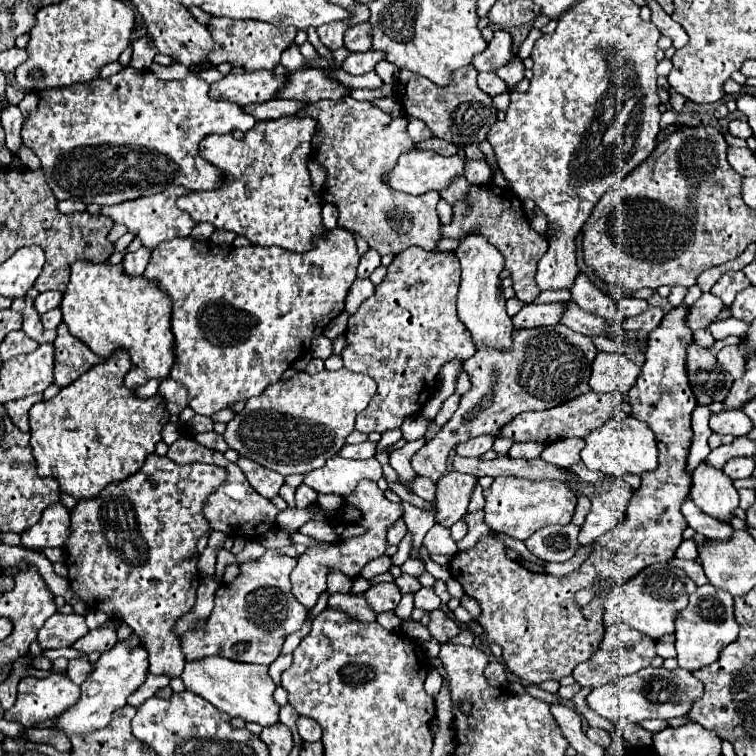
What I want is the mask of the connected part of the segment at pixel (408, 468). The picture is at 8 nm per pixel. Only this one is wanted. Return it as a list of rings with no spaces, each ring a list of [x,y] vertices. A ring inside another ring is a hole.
[[[420,437],[420,439],[416,439],[416,441],[406,443],[402,449],[390,453],[390,457],[388,457],[388,465],[394,467],[394,469],[398,471],[400,479],[402,479],[404,483],[408,483],[410,477],[416,477],[416,473],[414,473],[414,469],[412,469],[412,465],[410,465],[410,459],[412,459],[412,455],[414,455],[424,443],[426,443],[426,439]]]

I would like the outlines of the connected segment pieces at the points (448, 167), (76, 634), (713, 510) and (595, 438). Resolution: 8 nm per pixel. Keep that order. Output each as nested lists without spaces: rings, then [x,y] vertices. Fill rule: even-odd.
[[[412,147],[408,153],[402,153],[384,181],[396,191],[410,195],[422,195],[426,191],[440,191],[448,181],[464,173],[462,157],[442,157],[438,153]]]
[[[54,613],[38,631],[38,641],[42,649],[58,649],[58,647],[70,647],[86,633],[88,627],[82,615]]]
[[[704,461],[692,471],[690,499],[720,521],[734,517],[732,511],[738,507],[738,491],[734,489],[732,479],[722,469]]]
[[[626,417],[622,421],[610,419],[600,429],[592,431],[586,437],[586,447],[580,453],[584,465],[592,471],[600,471],[604,475],[624,477],[624,475],[642,475],[654,471],[658,467],[658,449],[648,425],[634,417]]]

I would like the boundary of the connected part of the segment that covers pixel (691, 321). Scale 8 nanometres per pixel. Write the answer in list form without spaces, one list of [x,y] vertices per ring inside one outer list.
[[[704,293],[692,307],[690,307],[690,313],[686,317],[688,321],[688,327],[692,331],[696,329],[706,329],[716,317],[718,313],[722,311],[722,301],[718,297],[714,297],[712,293]]]

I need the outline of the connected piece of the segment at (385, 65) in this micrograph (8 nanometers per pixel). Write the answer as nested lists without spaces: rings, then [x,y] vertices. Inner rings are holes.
[[[380,61],[374,71],[380,75],[380,79],[382,79],[384,83],[396,83],[398,73],[400,73],[400,69],[398,69],[396,65],[388,63],[388,61]]]

